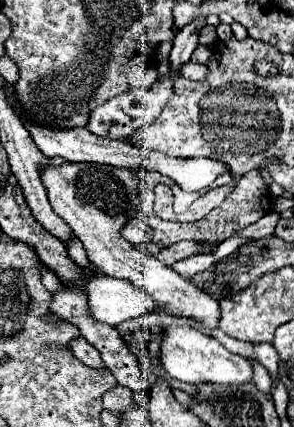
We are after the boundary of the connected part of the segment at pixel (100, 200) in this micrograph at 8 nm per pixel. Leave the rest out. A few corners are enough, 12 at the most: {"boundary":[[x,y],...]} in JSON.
{"boundary":[[105,164],[43,170],[53,210],[93,266],[161,312],[213,328],[219,302],[119,230],[139,176]]}

